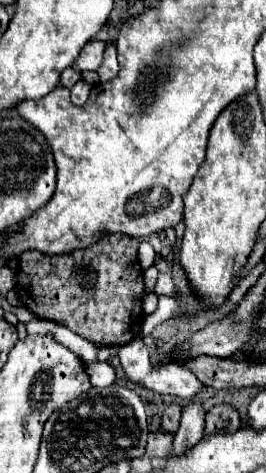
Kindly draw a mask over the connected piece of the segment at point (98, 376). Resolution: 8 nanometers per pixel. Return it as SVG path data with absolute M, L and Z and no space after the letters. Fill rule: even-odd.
M84 362L84 366L88 370L92 386L96 386L96 388L112 386L118 380L114 368L108 362Z

